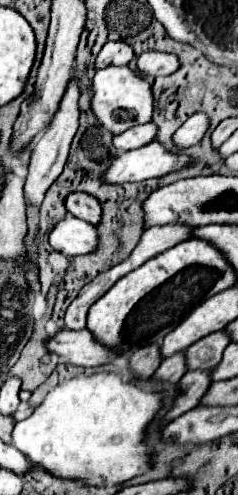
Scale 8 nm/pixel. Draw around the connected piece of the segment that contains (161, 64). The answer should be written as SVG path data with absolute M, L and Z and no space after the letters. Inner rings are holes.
M146 51L142 55L134 57L136 67L142 75L170 75L178 69L178 59L172 53L158 53L158 51Z

